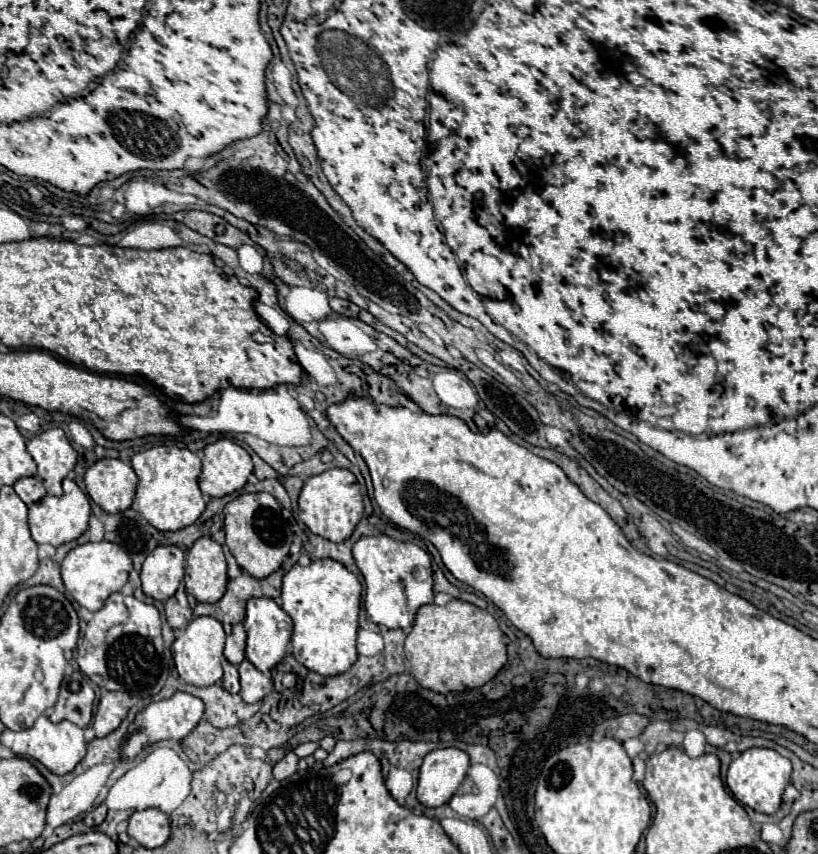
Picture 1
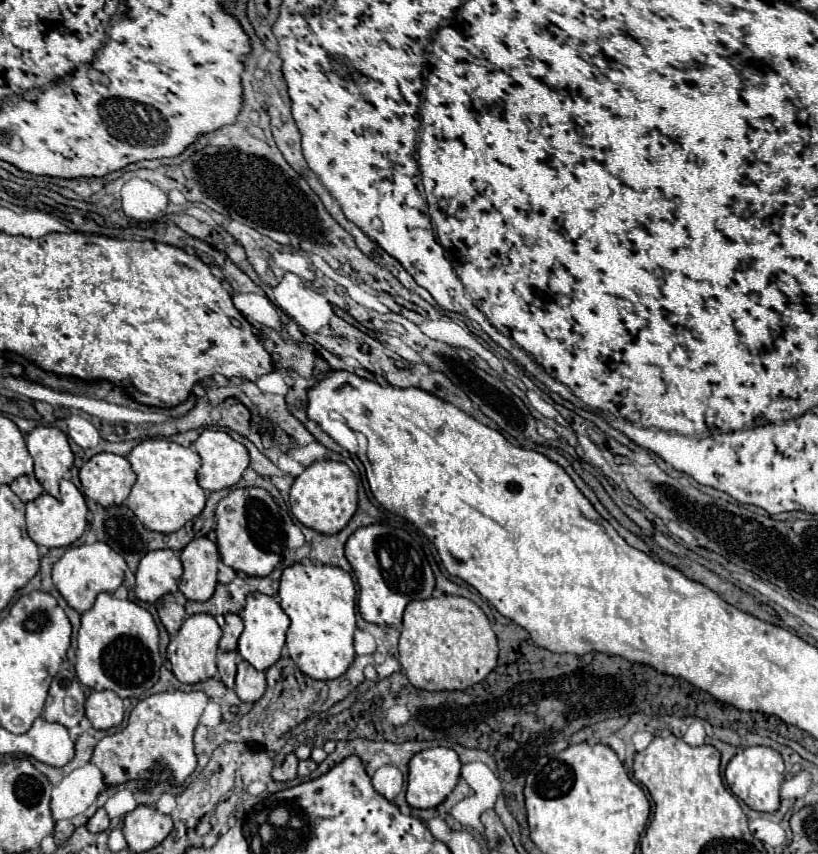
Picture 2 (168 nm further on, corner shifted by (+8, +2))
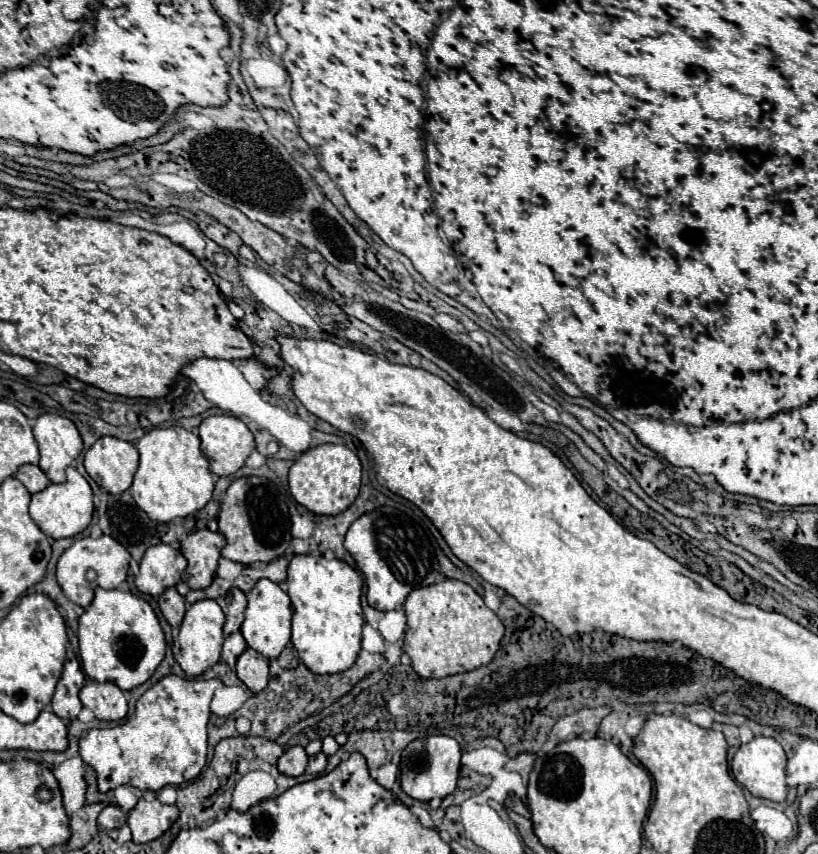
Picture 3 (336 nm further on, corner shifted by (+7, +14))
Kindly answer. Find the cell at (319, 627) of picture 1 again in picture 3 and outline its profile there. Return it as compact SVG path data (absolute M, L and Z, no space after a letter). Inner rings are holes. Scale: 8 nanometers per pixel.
M296 555L288 567L288 595L292 599L292 643L304 665L318 675L350 669L360 653L364 613L360 607L362 577L340 559Z

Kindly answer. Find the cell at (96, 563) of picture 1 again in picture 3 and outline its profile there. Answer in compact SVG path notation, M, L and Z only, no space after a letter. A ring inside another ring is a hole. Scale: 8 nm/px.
M102 535L100 539L92 539L92 537L84 537L74 541L58 559L58 567L56 567L56 579L58 585L62 587L64 595L80 605L80 607L88 607L94 599L94 587L102 587L102 589L116 589L122 581L126 581L126 573L128 573L128 563L130 563L130 553L112 537ZM94 573L96 577L90 579L88 575Z

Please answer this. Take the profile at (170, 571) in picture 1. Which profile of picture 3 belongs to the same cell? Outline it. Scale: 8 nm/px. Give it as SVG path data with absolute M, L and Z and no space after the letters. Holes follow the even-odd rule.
M154 545L144 553L140 563L140 573L136 575L136 587L144 595L158 597L168 587L182 581L186 569L184 555L172 545Z

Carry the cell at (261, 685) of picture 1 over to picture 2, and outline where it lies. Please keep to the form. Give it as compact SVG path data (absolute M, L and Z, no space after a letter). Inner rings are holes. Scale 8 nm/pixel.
M237 657L237 677L235 677L235 693L241 701L255 703L265 693L265 673L257 671L253 665Z

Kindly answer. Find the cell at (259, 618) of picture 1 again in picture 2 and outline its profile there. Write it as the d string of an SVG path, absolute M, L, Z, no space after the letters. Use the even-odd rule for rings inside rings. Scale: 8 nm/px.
M249 593L247 595L247 603L241 611L241 619L245 623L245 629L239 637L239 647L237 653L249 661L255 669L265 671L271 665L275 665L281 657L281 649L285 645L285 633L289 629L289 617L283 613L283 609L279 607L279 603L263 593Z

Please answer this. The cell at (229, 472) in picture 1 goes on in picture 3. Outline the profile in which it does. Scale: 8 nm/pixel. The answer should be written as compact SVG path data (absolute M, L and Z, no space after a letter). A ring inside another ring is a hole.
M210 415L200 427L202 453L210 461L214 475L234 475L256 449L252 431L234 415Z

